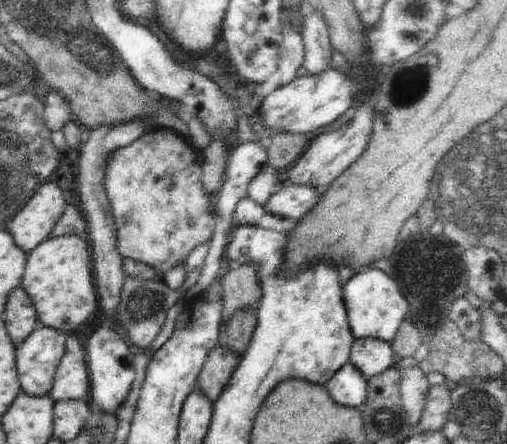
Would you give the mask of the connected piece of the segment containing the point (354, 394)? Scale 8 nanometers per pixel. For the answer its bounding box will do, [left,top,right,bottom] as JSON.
[324,362,368,409]

